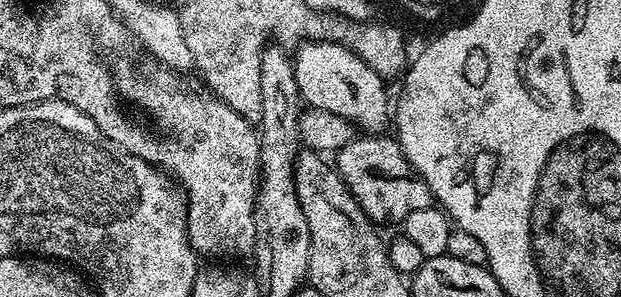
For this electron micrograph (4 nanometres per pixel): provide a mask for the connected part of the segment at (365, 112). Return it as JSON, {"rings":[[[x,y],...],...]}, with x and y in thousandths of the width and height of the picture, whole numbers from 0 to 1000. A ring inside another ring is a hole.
{"rings":[[[519,128],[488,141],[473,165],[472,199],[478,290],[483,327],[499,360],[530,370],[562,414],[573,434],[591,451],[610,451],[626,418],[626,350],[623,364],[623,296],[618,259],[605,249],[586,202],[575,195],[568,168],[554,148],[541,148],[538,135]]]}

